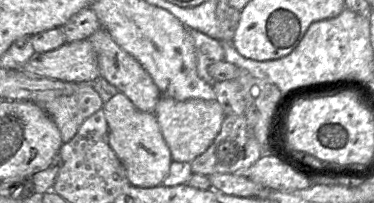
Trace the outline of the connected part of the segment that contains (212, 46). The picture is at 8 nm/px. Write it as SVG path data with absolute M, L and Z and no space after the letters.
M188 29L188 32L195 50L198 75L203 81L213 86L219 81L209 74L208 68L214 63L224 61L224 48L220 41L197 30Z

